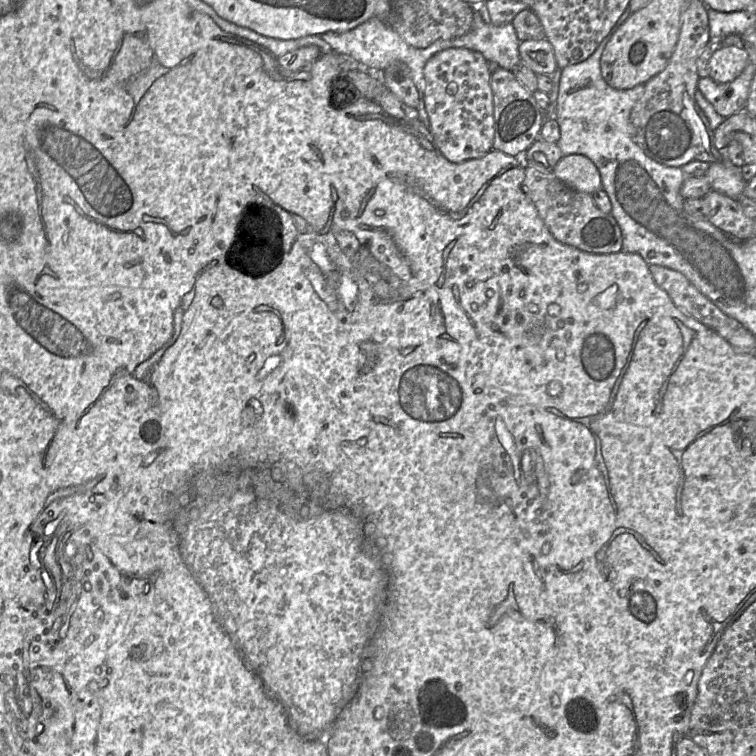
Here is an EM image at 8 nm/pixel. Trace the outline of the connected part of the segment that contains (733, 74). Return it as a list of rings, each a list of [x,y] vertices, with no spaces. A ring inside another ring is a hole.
[[[718,45],[709,60],[709,78],[716,83],[728,83],[736,79],[748,62],[744,47]]]

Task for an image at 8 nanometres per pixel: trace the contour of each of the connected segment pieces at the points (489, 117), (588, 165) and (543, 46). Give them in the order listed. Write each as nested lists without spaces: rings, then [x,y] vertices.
[[[448,48],[425,64],[424,101],[434,143],[450,162],[483,157],[493,149],[495,126],[491,90],[491,64],[478,51]]]
[[[563,156],[553,169],[553,174],[568,187],[593,195],[602,189],[601,177],[595,164],[586,156]]]
[[[547,38],[520,41],[519,54],[535,74],[552,75],[557,69],[554,50]]]

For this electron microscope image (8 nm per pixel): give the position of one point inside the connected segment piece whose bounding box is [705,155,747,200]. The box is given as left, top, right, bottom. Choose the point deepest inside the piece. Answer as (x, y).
(724, 177)

